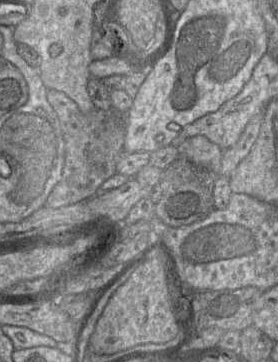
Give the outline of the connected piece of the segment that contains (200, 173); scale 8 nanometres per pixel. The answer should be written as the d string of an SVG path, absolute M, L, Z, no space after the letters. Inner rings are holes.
M179 156L163 170L160 181L152 189L155 215L170 228L184 227L204 220L214 209L213 189L218 176L212 170Z

